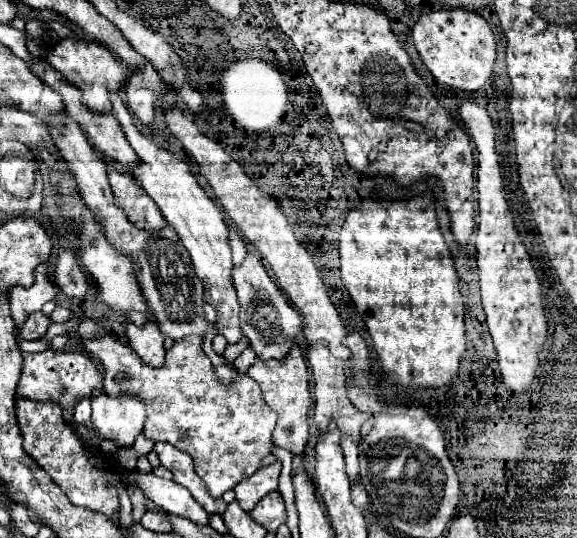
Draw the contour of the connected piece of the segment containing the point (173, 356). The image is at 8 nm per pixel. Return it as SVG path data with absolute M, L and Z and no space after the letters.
M111 335L103 339L85 341L85 349L97 359L101 359L105 367L105 377L103 377L105 393L107 395L119 395L123 391L135 393L147 407L143 433L153 441L167 441L179 451L189 453L195 463L195 473L205 481L211 497L221 497L225 491L233 489L239 481L251 477L259 469L261 459L271 453L273 447L271 433L275 429L275 413L267 407L259 385L251 381L251 377L239 375L229 387L223 385L217 379L213 365L201 345L203 345L201 335L189 335L185 339L177 339L173 347L167 351L165 365L155 369L143 365L143 361L139 361L139 355L129 345L115 341Z

